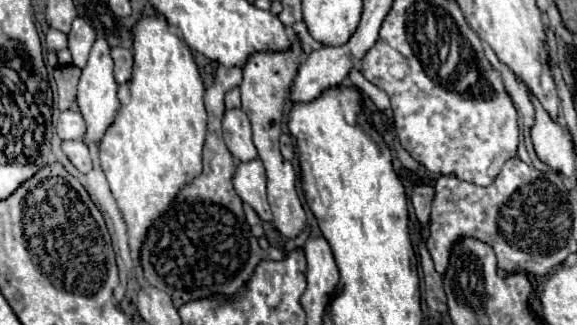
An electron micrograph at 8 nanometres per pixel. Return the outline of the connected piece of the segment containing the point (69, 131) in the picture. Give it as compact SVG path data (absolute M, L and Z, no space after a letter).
M65 110L57 122L57 134L61 140L81 140L85 134L85 120L79 112Z

